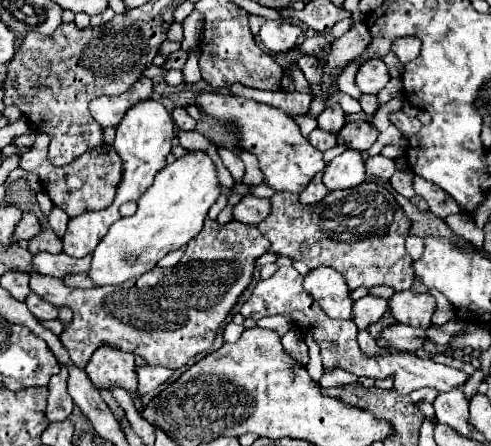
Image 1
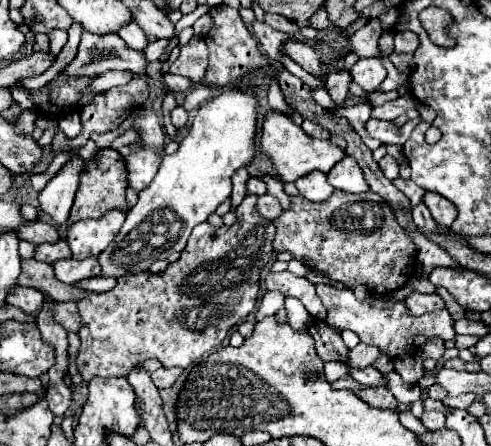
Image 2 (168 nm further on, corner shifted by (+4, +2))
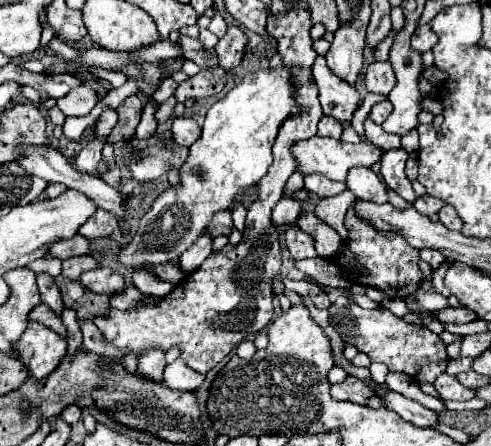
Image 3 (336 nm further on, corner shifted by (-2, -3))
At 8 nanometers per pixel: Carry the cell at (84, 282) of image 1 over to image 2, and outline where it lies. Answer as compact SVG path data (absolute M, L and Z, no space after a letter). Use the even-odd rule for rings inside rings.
M96 276L96 278L90 278L90 280L84 280L84 282L78 282L76 286L88 290L88 292L108 292L116 286L116 278L110 278L110 276Z

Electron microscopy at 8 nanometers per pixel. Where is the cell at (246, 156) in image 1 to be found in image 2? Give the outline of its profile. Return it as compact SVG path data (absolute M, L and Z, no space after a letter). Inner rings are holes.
M262 176L262 180L268 184L268 192L270 192L274 198L278 198L278 200L282 202L282 208L284 208L284 210L290 208L290 196L284 192L282 182L278 182L278 180L272 178L272 176Z

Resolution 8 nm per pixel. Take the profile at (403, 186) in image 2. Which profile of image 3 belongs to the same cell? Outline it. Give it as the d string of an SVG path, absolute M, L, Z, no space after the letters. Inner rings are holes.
M422 195L414 201L414 207L420 215L434 215L438 213L438 209L444 205L442 199L436 199L436 197L430 197L430 195Z

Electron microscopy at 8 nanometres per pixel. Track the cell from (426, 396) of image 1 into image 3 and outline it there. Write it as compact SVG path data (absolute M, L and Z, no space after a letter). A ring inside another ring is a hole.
M442 373L434 381L434 387L436 387L436 391L438 391L438 395L440 395L442 401L468 401L468 399L474 397L472 389L464 387L462 383L458 383L456 377L446 375L446 373Z

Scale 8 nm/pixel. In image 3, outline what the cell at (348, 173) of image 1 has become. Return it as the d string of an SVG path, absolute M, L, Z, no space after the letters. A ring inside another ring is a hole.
M358 167L358 169L354 169L354 171L348 171L346 187L348 187L358 199L374 201L374 203L378 203L378 205L382 205L382 203L388 201L386 187L380 183L380 179L376 177L376 173L374 173L372 169Z

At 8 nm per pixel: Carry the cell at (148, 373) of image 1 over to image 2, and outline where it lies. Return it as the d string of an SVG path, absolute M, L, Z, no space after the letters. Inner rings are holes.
M158 368L154 374L152 374L152 380L158 388L170 388L182 374L184 370L182 368Z

